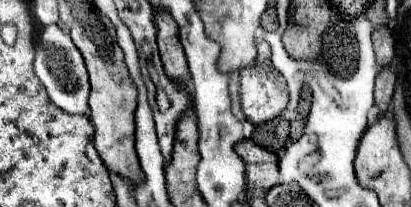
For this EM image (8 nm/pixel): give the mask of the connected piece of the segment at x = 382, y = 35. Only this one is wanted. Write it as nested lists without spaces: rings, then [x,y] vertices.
[[[376,29],[372,33],[372,43],[374,43],[374,53],[376,53],[376,63],[380,69],[390,67],[392,57],[394,57],[394,39],[390,35],[390,31],[384,29]]]

